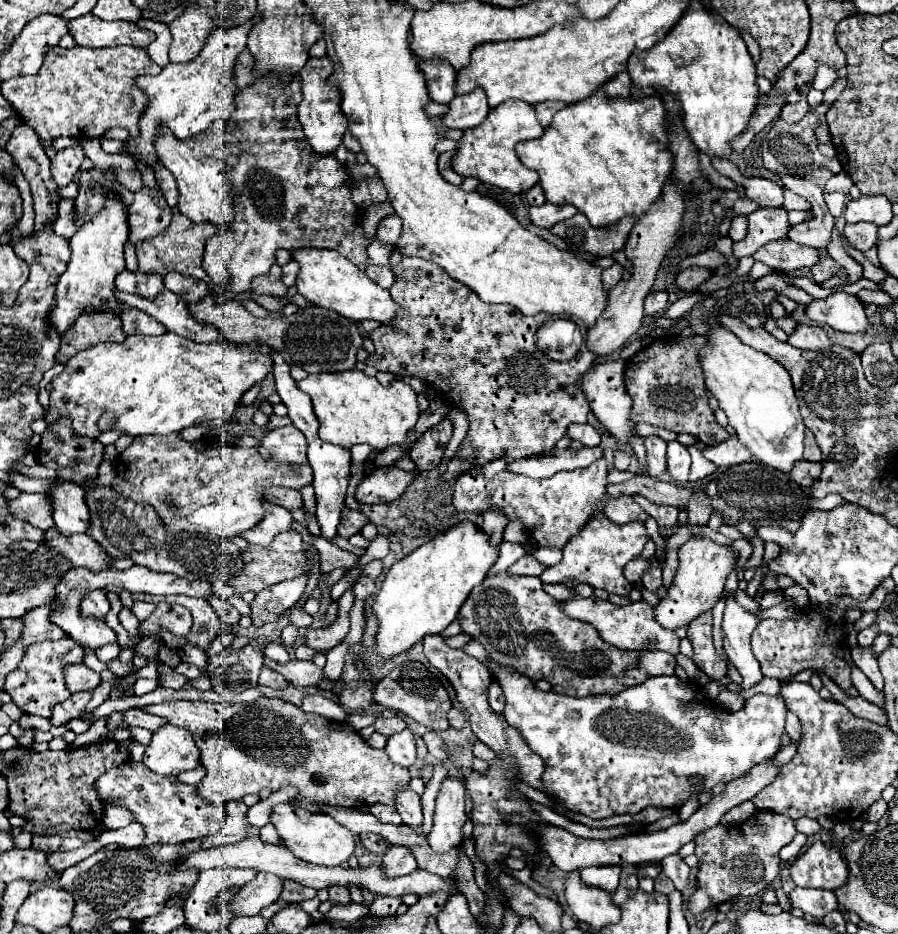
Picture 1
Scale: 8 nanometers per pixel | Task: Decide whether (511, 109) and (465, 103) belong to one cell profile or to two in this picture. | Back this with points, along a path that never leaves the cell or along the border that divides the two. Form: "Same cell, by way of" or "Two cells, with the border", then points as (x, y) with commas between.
Two cells, with the border (464, 131), (469, 130), (470, 128), (475, 128), (476, 126), (482, 124), (482, 122), (484, 122), (484, 120), (486, 119), (488, 112), (491, 109)

